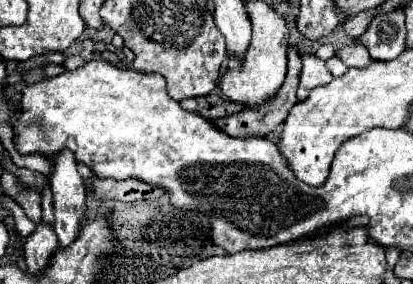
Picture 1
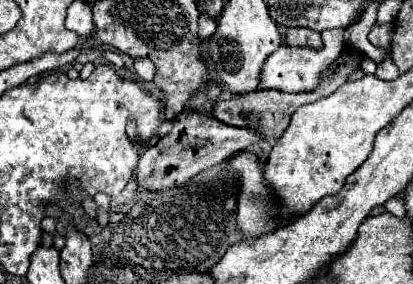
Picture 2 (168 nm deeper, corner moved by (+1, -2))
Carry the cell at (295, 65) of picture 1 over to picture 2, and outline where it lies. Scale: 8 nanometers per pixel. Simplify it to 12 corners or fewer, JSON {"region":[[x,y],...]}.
{"region":[[185,109],[139,159],[137,185],[169,191],[261,137]]}

